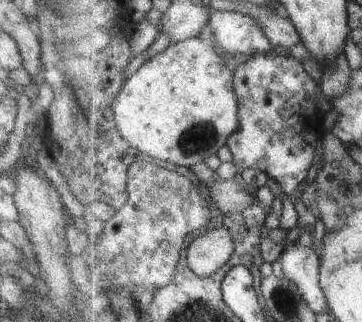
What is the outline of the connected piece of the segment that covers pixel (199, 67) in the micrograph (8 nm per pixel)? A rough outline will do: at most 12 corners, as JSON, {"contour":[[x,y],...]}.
{"contour":[[202,38],[116,96],[123,138],[192,170],[240,130],[235,72]]}

